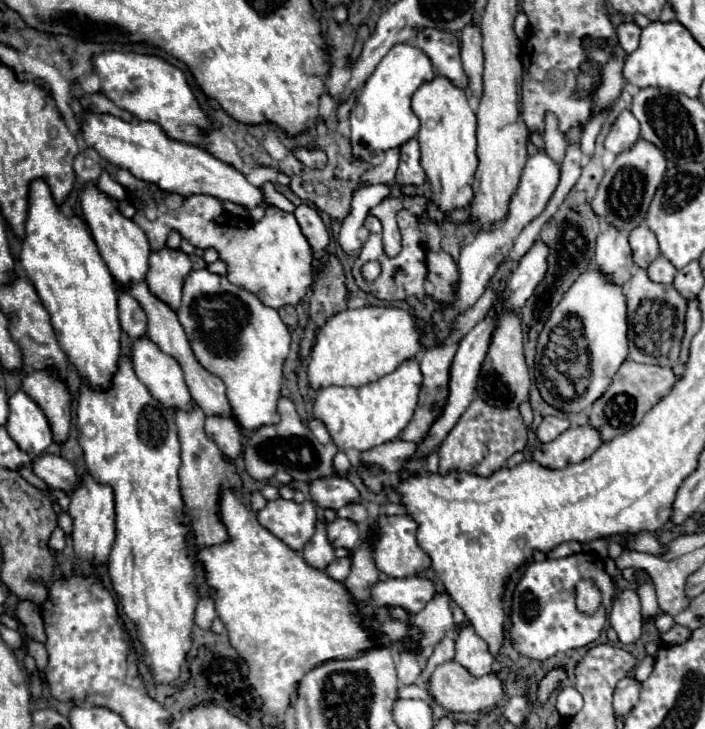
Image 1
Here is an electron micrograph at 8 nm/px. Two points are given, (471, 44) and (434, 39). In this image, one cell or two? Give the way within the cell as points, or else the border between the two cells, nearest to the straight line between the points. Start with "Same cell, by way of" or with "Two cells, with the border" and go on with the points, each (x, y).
Two cells, with the border (459, 35), (459, 42), (461, 43), (462, 65), (464, 71), (468, 74), (470, 82), (469, 91)

